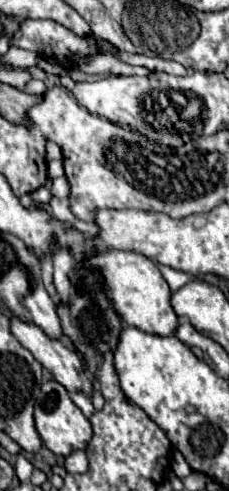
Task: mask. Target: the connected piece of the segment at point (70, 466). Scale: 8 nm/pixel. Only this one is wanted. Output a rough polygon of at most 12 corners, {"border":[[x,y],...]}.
{"border":[[83,449],[63,459],[67,473],[85,473],[89,467]]}

